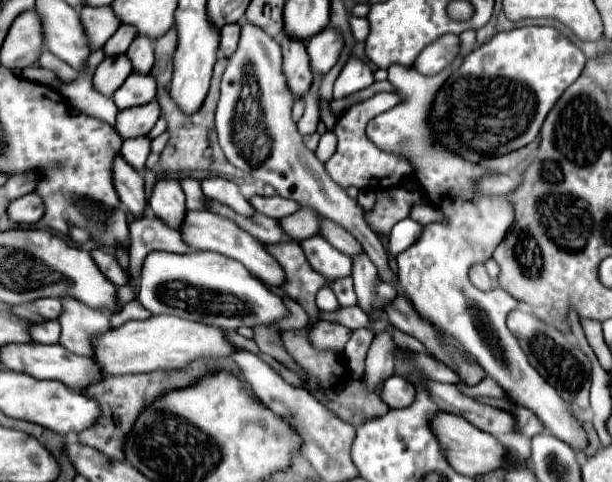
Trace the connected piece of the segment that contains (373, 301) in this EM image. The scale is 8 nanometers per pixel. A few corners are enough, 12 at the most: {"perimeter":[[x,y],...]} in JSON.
{"perimeter":[[366,252],[352,258],[358,306],[368,314],[396,296]]}

